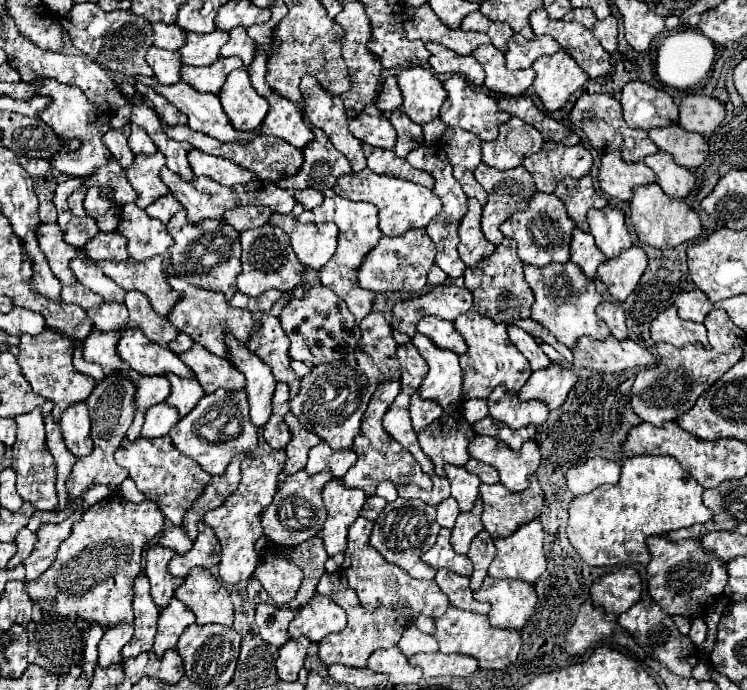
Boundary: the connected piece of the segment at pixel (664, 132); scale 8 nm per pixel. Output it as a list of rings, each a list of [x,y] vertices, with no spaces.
[[[680,126],[652,128],[648,134],[660,150],[674,156],[674,162],[678,166],[694,170],[708,158],[708,142],[700,134],[686,132]]]

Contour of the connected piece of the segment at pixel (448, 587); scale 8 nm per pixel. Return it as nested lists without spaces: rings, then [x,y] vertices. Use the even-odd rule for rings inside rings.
[[[442,568],[442,570],[436,572],[434,580],[440,586],[440,590],[450,598],[452,606],[456,606],[460,610],[470,610],[470,612],[476,612],[476,614],[488,614],[490,612],[490,604],[474,600],[468,578],[458,576],[458,574]]]

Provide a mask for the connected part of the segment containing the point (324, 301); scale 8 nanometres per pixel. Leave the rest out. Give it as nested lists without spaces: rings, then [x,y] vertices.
[[[314,286],[302,298],[290,298],[280,314],[282,328],[290,338],[290,358],[316,366],[322,362],[334,362],[354,352],[360,340],[360,328],[352,320],[344,300],[340,300],[330,288]]]

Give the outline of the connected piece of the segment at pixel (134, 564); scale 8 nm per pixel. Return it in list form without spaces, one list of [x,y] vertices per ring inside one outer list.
[[[110,496],[94,506],[90,506],[82,518],[72,526],[72,534],[60,544],[56,560],[52,566],[28,582],[28,594],[34,602],[40,602],[42,610],[58,616],[82,616],[88,624],[118,624],[118,620],[134,620],[132,612],[132,580],[142,570],[142,550],[144,546],[164,528],[164,514],[152,500],[144,500],[142,504],[134,504],[122,500],[120,496]]]

